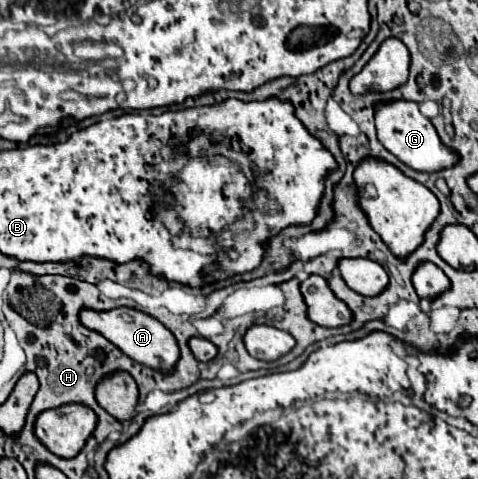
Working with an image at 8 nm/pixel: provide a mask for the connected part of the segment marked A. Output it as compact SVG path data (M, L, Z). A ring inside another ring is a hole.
M119 307L113 311L91 311L91 309L83 309L79 315L81 323L87 329L93 329L97 333L101 333L103 337L107 337L113 345L117 345L127 357L131 357L133 361L147 365L159 373L171 373L175 371L175 365L179 361L179 345L175 335L163 325L159 323L155 317L141 313L137 309L129 309L129 307Z

